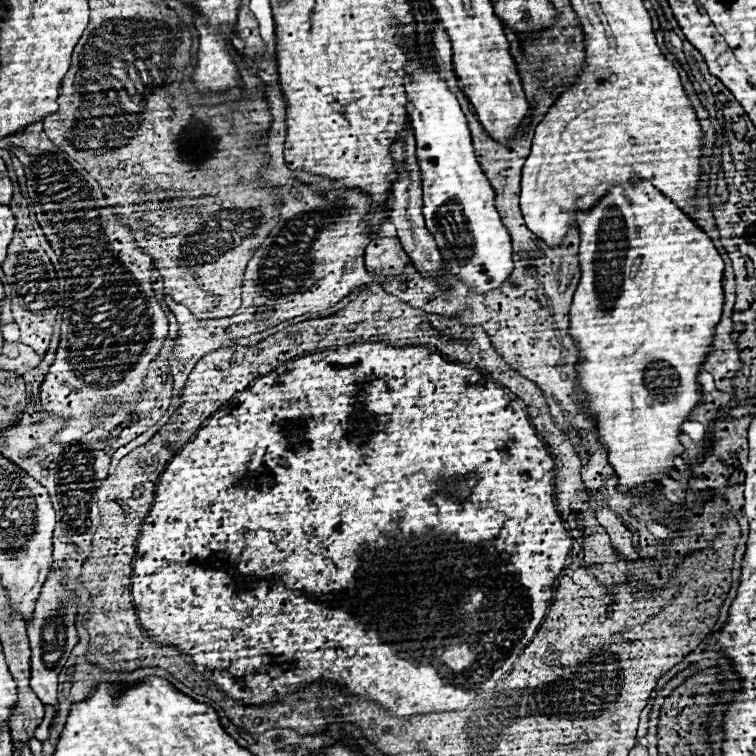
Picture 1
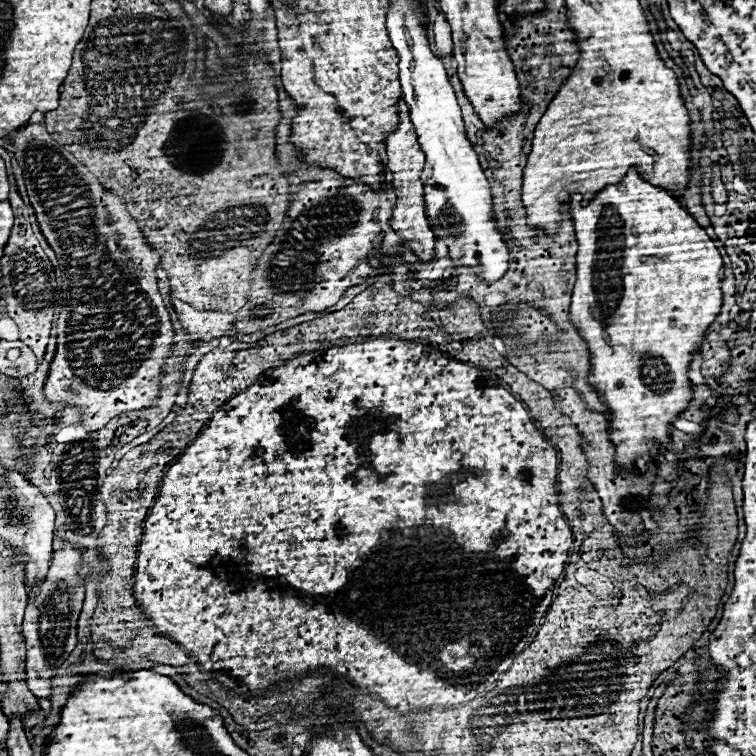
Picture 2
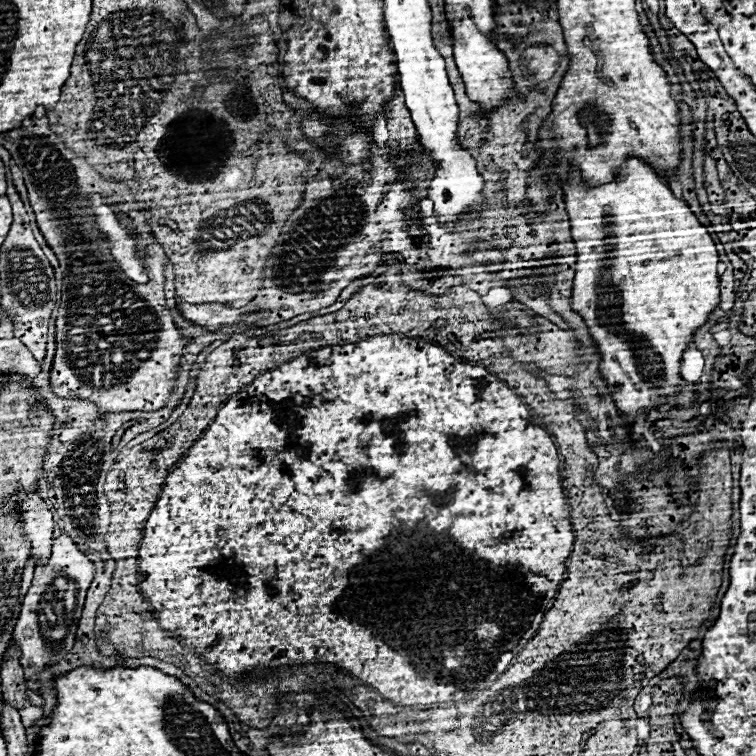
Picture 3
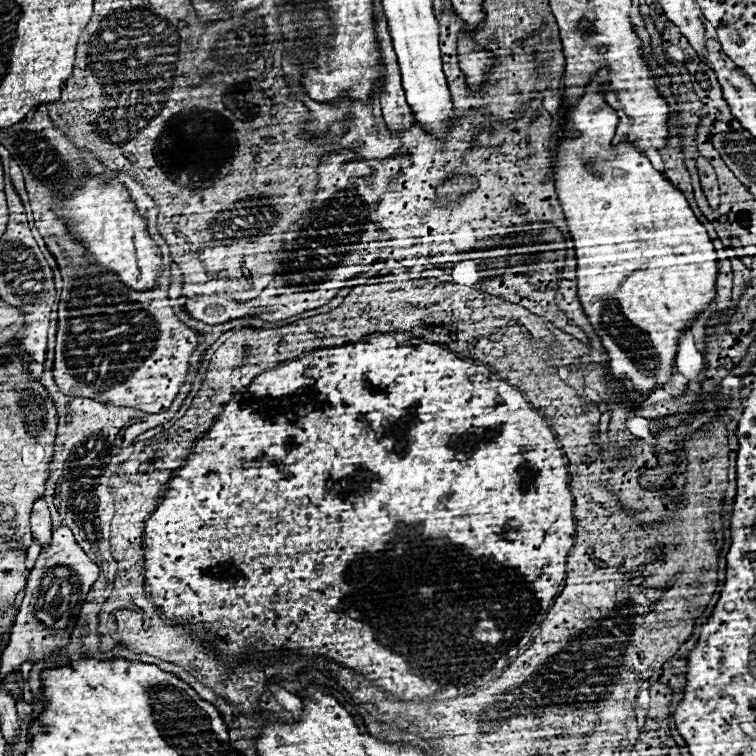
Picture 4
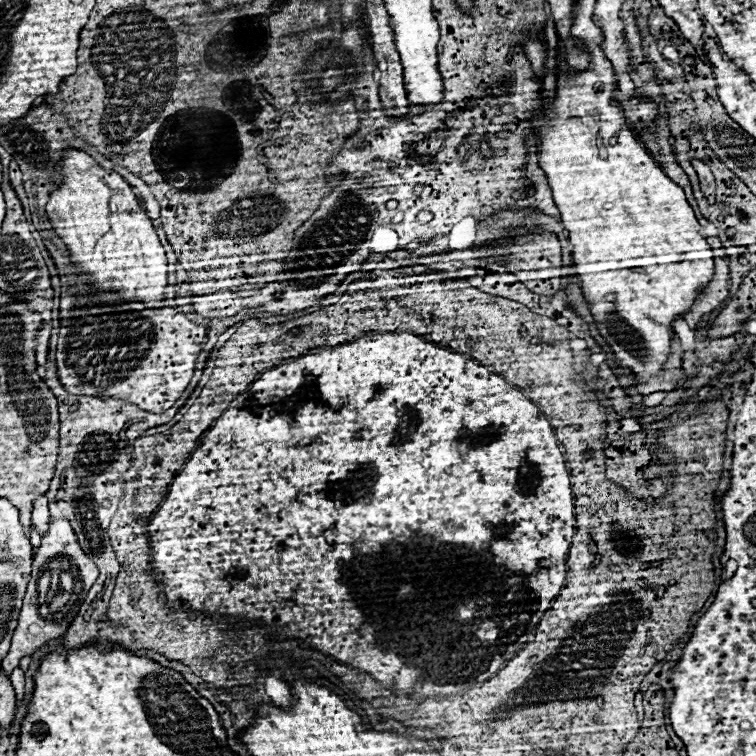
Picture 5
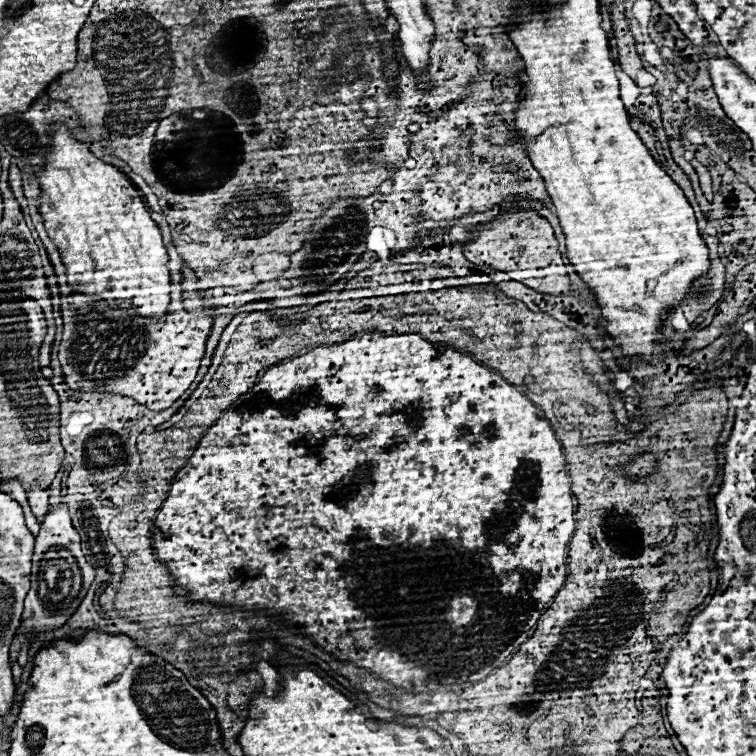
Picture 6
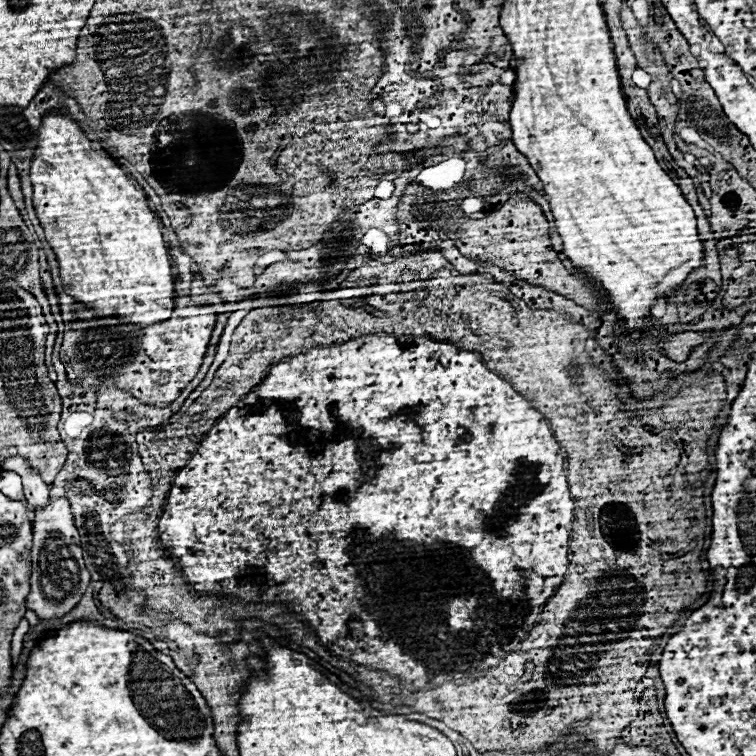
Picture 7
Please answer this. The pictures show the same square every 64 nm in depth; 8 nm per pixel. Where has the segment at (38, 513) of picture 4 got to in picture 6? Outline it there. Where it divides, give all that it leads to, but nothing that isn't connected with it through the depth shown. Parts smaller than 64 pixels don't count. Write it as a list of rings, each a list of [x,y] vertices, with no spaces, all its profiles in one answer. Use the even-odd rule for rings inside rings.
[[[32,486],[28,490],[28,502],[30,502],[32,514],[40,522],[44,518],[44,512],[48,512],[48,494],[46,494],[46,490],[42,490],[40,486]]]

